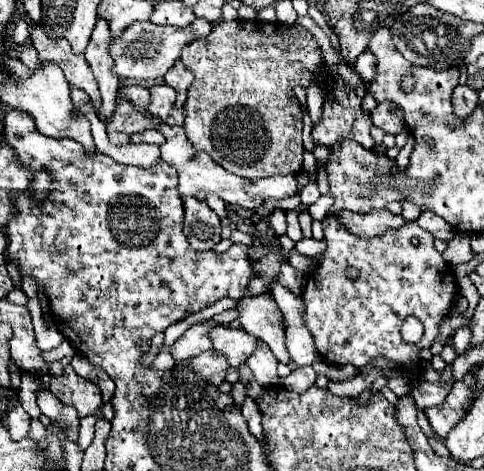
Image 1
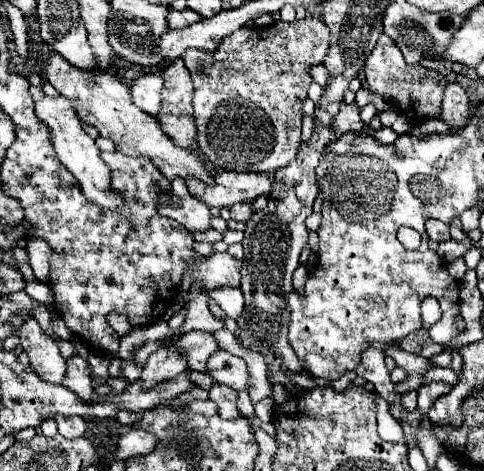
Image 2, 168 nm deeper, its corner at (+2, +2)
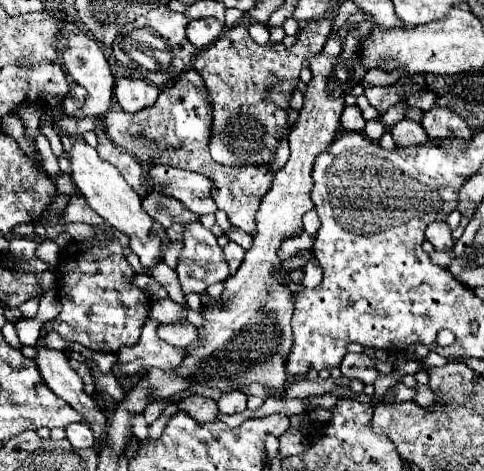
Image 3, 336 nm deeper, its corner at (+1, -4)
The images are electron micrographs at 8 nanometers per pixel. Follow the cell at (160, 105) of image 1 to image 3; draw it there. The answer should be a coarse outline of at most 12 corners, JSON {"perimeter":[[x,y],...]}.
{"perimeter":[[119,78],[115,100],[125,112],[153,106],[159,88],[145,80]]}

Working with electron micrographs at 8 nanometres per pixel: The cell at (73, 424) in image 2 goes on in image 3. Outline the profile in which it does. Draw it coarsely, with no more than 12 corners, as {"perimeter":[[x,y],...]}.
{"perimeter":[[69,424],[67,440],[75,448],[91,448],[95,436],[89,424]]}

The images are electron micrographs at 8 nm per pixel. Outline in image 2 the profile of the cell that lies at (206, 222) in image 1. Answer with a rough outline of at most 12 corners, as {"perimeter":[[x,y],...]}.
{"perimeter":[[170,182],[158,212],[190,232],[210,230],[210,208]]}

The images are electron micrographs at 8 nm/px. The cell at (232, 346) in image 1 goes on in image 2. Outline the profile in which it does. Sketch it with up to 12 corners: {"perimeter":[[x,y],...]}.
{"perimeter":[[186,332],[164,346],[180,348],[188,368],[206,370],[218,344],[210,332]]}

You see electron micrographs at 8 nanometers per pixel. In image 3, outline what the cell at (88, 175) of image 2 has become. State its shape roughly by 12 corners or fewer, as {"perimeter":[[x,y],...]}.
{"perimeter":[[71,136],[71,176],[87,204],[131,238],[145,270],[161,258],[153,218],[119,170]]}

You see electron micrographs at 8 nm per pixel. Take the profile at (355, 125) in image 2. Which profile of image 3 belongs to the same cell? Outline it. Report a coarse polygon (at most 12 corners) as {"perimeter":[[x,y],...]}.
{"perimeter":[[359,106],[341,112],[341,126],[347,132],[363,132],[365,118]]}

